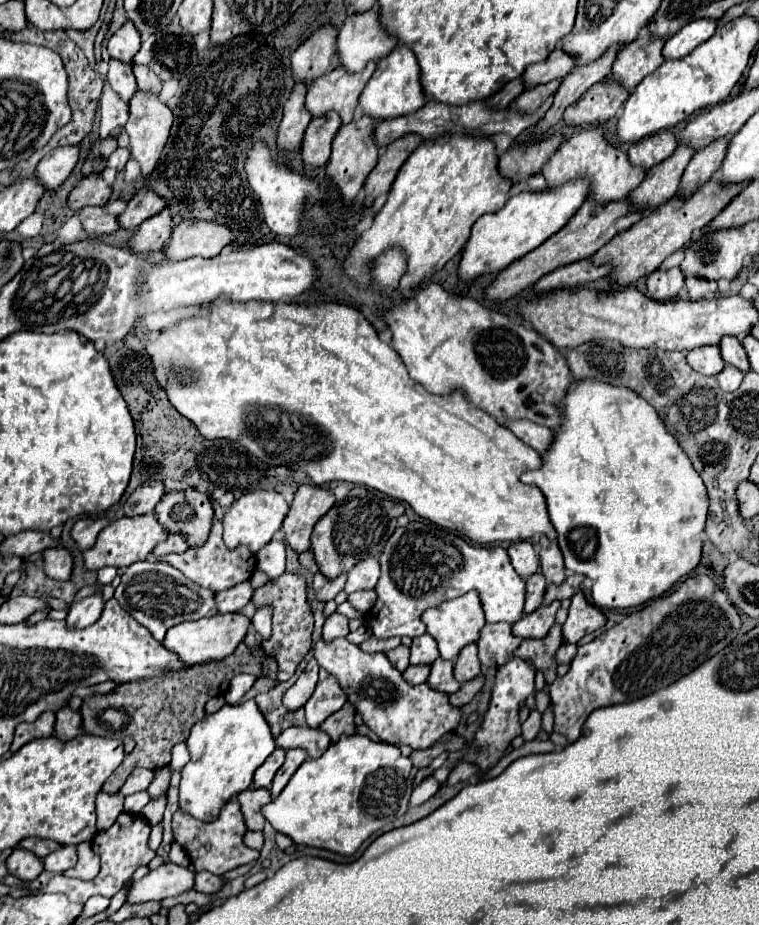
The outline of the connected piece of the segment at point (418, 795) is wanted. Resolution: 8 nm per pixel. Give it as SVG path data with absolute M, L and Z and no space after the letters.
M434 776L426 778L426 780L424 780L420 786L416 786L416 790L412 792L410 804L412 804L412 806L420 806L420 804L424 804L426 800L430 800L430 798L438 792L438 788L440 788L440 784L438 784L438 780L436 780Z

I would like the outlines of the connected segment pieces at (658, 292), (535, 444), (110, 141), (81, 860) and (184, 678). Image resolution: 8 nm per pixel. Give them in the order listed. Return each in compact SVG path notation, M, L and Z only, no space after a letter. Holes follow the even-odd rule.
M678 268L670 270L656 270L648 276L648 296L654 300L668 300L674 298L680 288L684 286L684 276Z
M514 420L514 422L504 422L504 426L510 432L514 432L524 444L528 444L530 448L534 448L540 454L544 454L552 442L552 430L540 424L534 424L528 420Z
M106 138L106 140L98 140L90 152L88 152L88 158L84 160L84 166L82 166L82 174L88 176L90 172L102 172L106 168L106 160L108 156L118 148L118 142L116 138Z
M82 842L78 844L78 864L66 870L64 876L78 878L78 880L92 880L96 878L98 870L100 870L100 858L96 858L96 854L92 852L90 842Z
M242 642L234 654L220 662L208 662L202 666L196 666L196 670L178 670L176 674L162 674L162 676L152 676L152 678L140 678L136 682L126 682L120 684L114 692L110 694L92 694L86 696L80 714L84 720L84 730L86 734L96 734L96 736L106 736L106 738L122 738L122 736L132 736L136 740L136 748L122 760L122 764L112 772L112 776L104 782L102 790L108 790L110 794L118 792L126 778L132 774L134 768L144 766L150 770L158 770L170 764L170 750L178 742L186 742L190 728L204 720L204 704L220 696L228 690L230 680L236 674L248 672L248 674L262 674L262 666L256 658L256 654ZM106 710L120 710L128 714L126 722L120 728L114 728L104 720Z

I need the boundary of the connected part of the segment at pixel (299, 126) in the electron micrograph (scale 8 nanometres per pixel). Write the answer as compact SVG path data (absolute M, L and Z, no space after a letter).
M298 82L294 86L288 102L284 104L284 118L282 118L282 124L278 130L278 148L296 150L302 144L304 130L312 120L312 114L304 106L306 90L308 88L304 86L304 82Z

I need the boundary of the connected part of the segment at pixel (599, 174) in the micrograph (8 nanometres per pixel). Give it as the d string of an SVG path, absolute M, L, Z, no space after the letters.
M600 126L580 128L576 130L566 142L560 144L560 148L550 156L550 160L542 166L542 174L548 182L548 186L560 186L566 180L572 178L588 178L592 180L590 188L590 200L596 202L612 202L612 200L624 200L646 176L648 170L642 166L632 166L626 152L612 146L606 140L606 132Z

